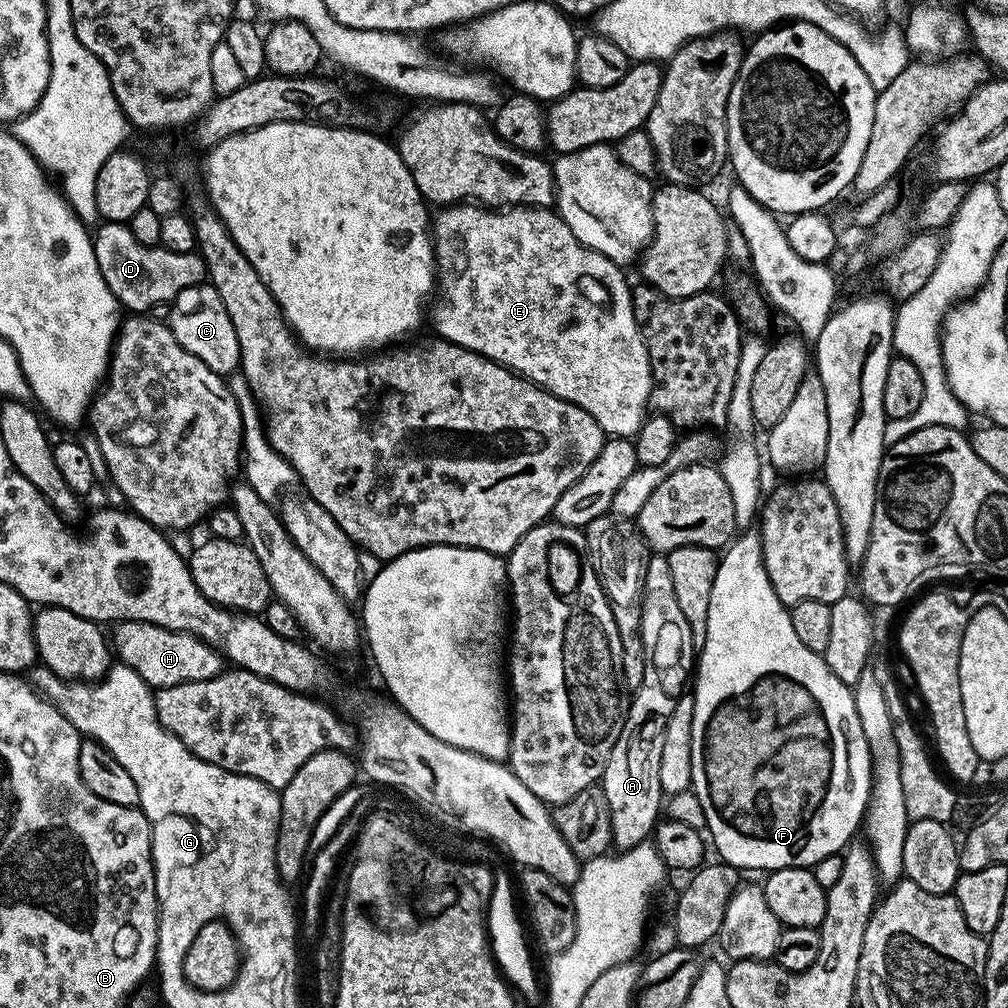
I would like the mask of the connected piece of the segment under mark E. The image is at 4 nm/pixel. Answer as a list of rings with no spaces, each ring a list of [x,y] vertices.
[[[461,202],[441,207],[437,212],[440,213],[437,216],[435,213],[434,216],[436,239],[434,251],[438,265],[438,292],[444,295],[444,300],[438,301],[436,309],[432,312],[432,324],[436,327],[435,335],[439,339],[449,340],[452,344],[490,358],[503,368],[508,368],[524,377],[525,380],[530,380],[538,387],[545,388],[550,394],[571,404],[577,404],[579,408],[590,414],[590,418],[594,418],[594,422],[598,422],[600,429],[609,437],[635,437],[636,432],[644,425],[646,413],[650,408],[648,396],[652,393],[652,371],[648,361],[648,351],[644,340],[640,337],[640,328],[634,318],[630,284],[624,281],[624,276],[620,273],[623,272],[621,265],[585,246],[572,233],[570,226],[566,226],[559,211],[553,210],[551,207],[504,206],[497,210],[492,206],[481,207],[475,202]]]

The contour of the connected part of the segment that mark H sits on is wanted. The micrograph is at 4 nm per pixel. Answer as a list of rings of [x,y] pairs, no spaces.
[[[121,620],[113,628],[116,629],[110,632],[110,640],[119,663],[130,666],[130,670],[137,672],[153,690],[178,686],[191,680],[214,678],[222,670],[221,653],[189,632],[175,632],[137,620]]]

